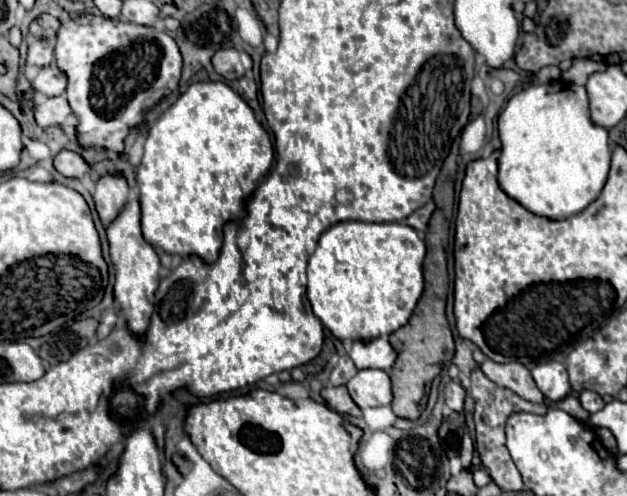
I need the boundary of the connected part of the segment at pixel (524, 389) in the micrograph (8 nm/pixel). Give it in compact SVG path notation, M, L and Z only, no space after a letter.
M485 359L481 365L481 371L497 385L511 389L519 397L531 401L531 403L543 403L545 397L537 389L531 371L521 363L495 363L491 359Z

